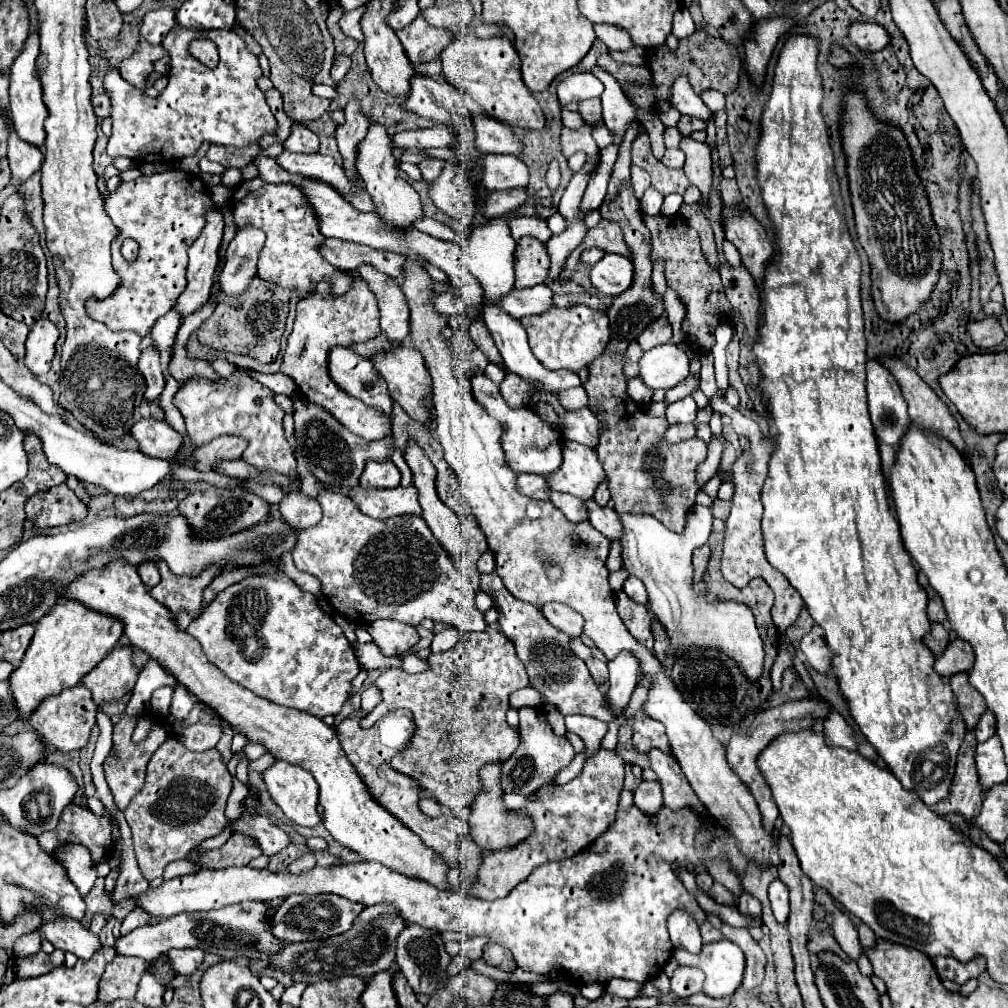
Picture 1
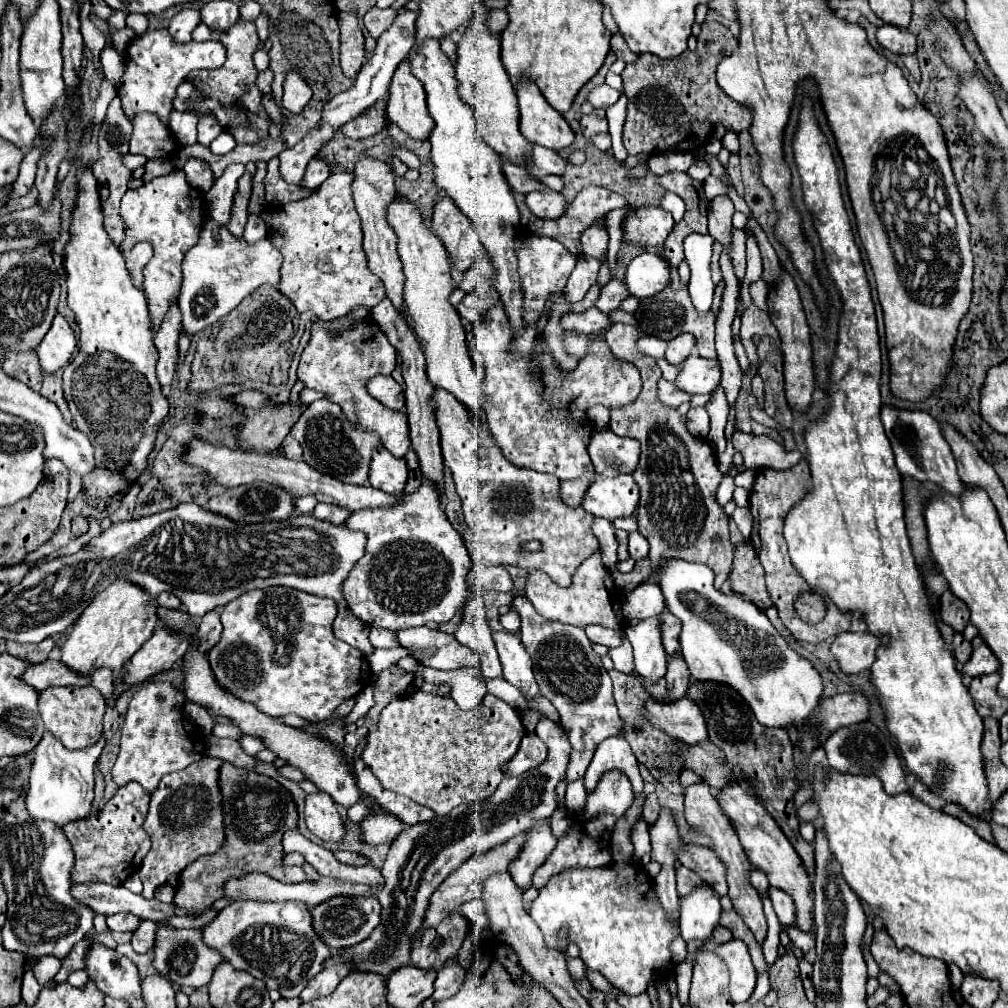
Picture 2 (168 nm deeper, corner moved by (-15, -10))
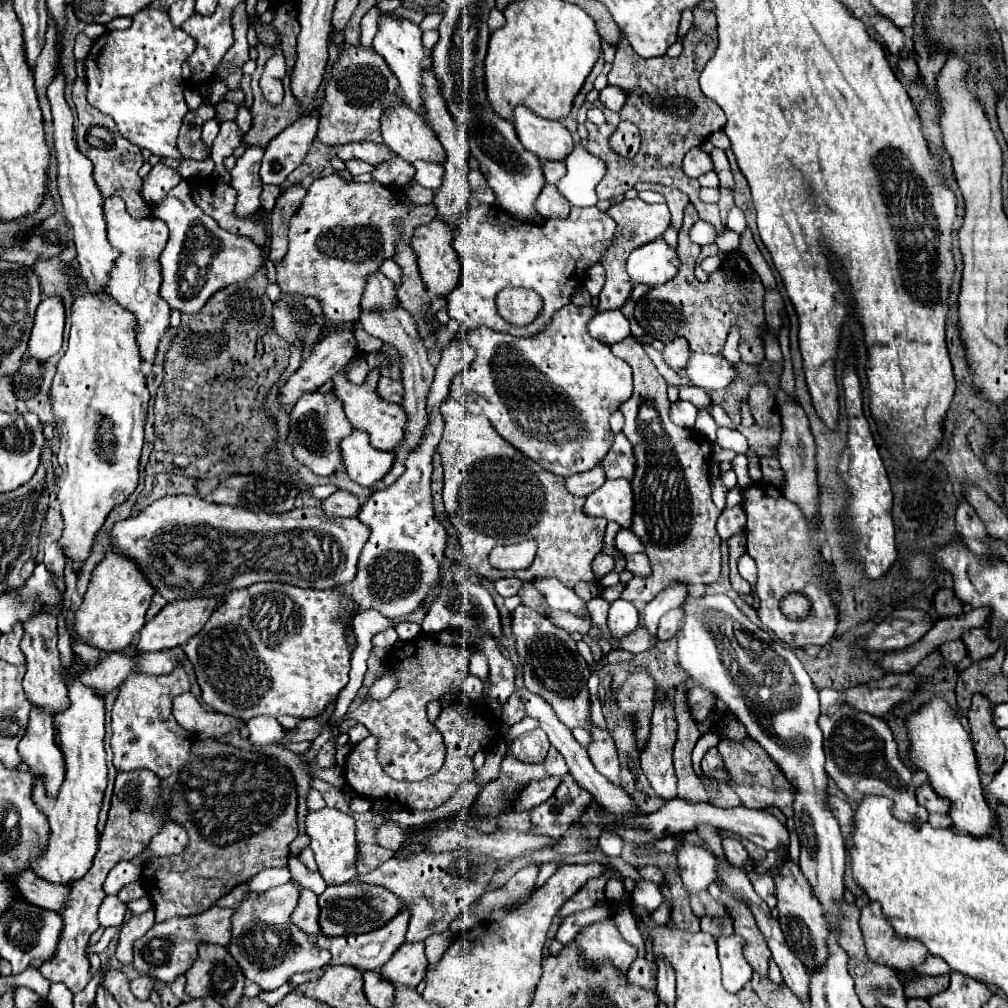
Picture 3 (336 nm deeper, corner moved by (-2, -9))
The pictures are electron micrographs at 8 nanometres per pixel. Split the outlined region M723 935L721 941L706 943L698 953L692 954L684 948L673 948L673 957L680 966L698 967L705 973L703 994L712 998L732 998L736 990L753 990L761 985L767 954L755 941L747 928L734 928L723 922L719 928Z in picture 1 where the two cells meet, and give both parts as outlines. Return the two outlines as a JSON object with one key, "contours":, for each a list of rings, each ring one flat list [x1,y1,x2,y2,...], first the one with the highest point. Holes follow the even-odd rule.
{"contours":[[[723,922,719,928,723,938,729,939,740,947,745,955,745,971,741,983,741,989,753,990,761,985,765,968,767,966,767,954,755,941,747,928,734,928]],[[729,939,706,943,698,953,673,948,673,957,680,966,698,967,705,973,703,994,712,998,732,998,741,989,745,971,745,955]]]}

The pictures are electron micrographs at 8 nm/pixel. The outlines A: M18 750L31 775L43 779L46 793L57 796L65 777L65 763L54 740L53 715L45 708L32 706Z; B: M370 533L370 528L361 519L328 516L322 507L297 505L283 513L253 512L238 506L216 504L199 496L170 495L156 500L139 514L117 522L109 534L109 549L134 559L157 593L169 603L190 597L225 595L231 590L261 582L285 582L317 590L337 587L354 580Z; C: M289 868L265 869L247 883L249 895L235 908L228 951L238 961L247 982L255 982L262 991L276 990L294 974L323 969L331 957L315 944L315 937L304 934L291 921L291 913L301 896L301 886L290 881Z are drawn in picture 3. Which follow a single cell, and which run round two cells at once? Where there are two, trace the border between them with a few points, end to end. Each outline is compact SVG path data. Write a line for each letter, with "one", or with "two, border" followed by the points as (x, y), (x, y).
A: one
B: one
C: two, border (289, 881), (268, 888), (265, 891), (250, 891)

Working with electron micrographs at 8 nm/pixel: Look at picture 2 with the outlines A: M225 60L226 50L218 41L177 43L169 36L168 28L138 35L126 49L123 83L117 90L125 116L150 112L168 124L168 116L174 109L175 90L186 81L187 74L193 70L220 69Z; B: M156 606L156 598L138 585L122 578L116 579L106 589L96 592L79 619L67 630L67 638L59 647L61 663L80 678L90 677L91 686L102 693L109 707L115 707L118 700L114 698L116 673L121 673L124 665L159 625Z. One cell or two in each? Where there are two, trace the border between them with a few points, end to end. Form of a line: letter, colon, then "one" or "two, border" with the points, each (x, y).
A: one
B: two, border (115, 673), (110, 668), (103, 666), (97, 668), (90, 676)

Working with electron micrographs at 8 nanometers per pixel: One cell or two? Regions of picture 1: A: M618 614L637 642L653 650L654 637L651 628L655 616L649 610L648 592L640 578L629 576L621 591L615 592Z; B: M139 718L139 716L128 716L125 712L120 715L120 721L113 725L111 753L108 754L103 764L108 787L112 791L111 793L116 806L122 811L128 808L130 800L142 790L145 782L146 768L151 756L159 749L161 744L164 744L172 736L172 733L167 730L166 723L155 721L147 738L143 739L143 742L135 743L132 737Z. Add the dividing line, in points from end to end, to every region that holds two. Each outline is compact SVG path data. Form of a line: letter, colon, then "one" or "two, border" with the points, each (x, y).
A: two, border (623, 590), (629, 598), (647, 605)
B: one

